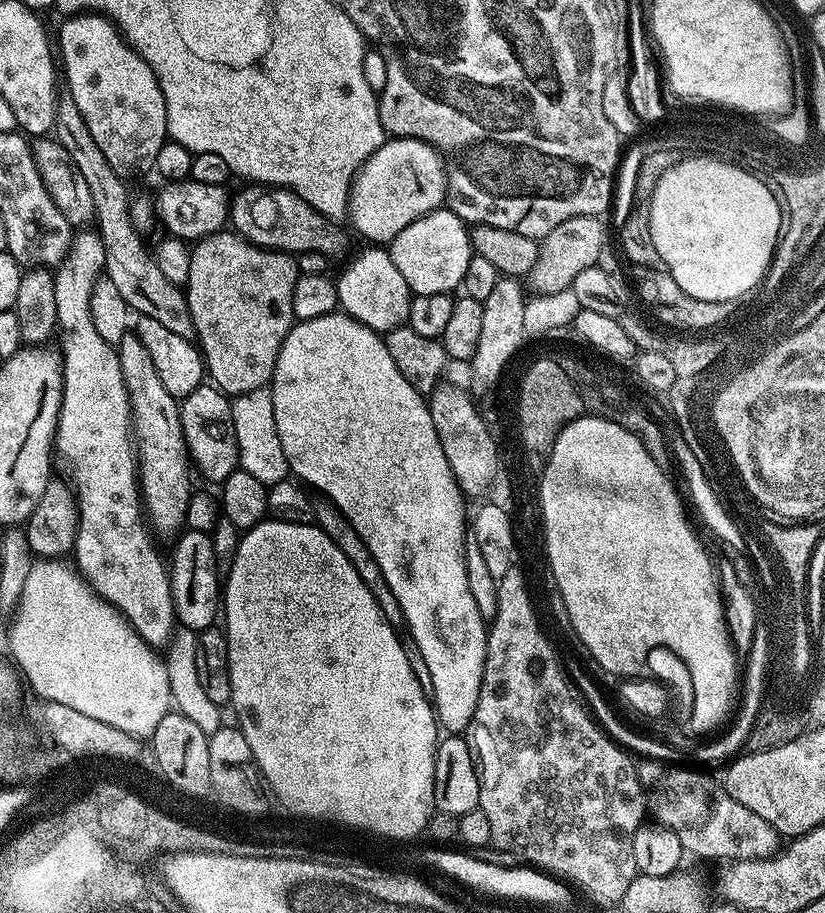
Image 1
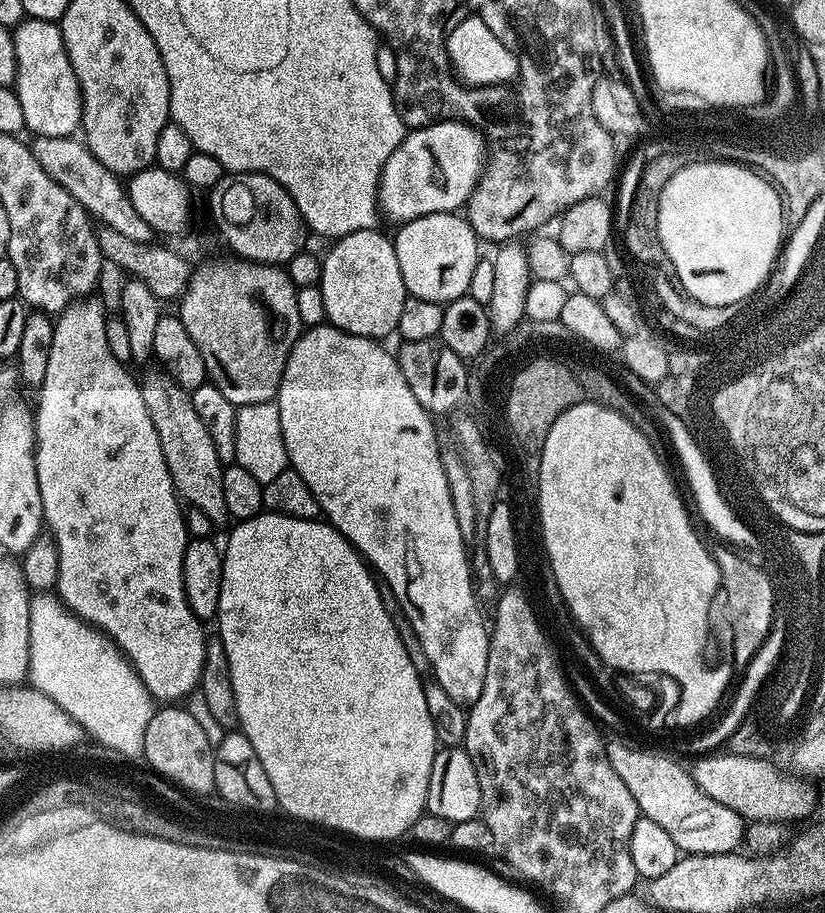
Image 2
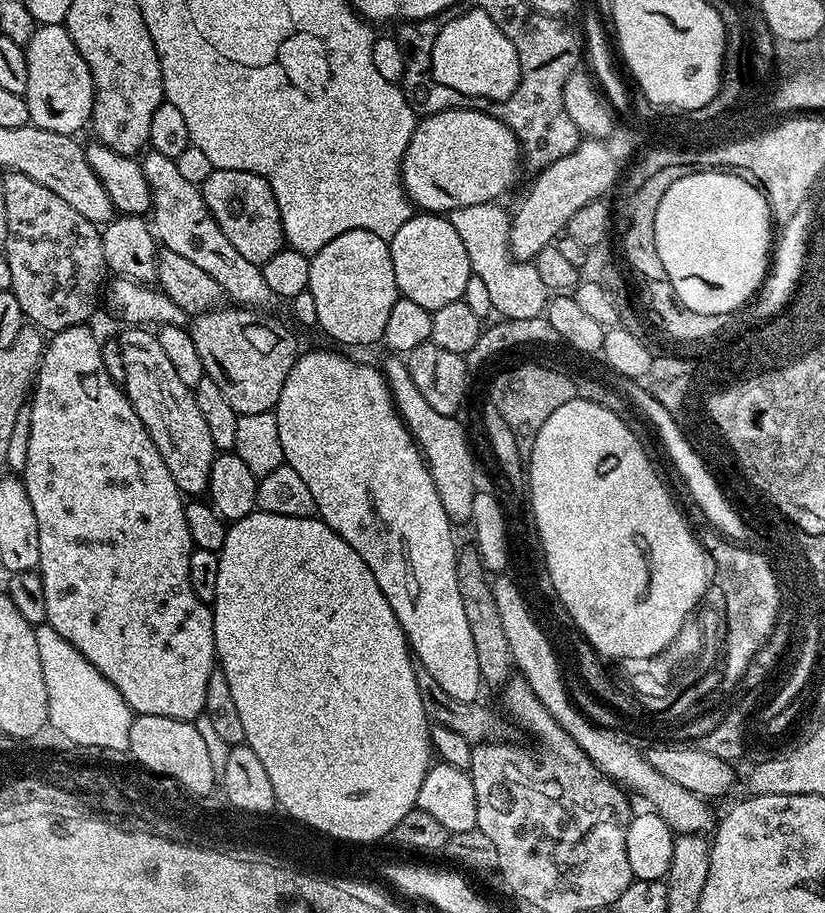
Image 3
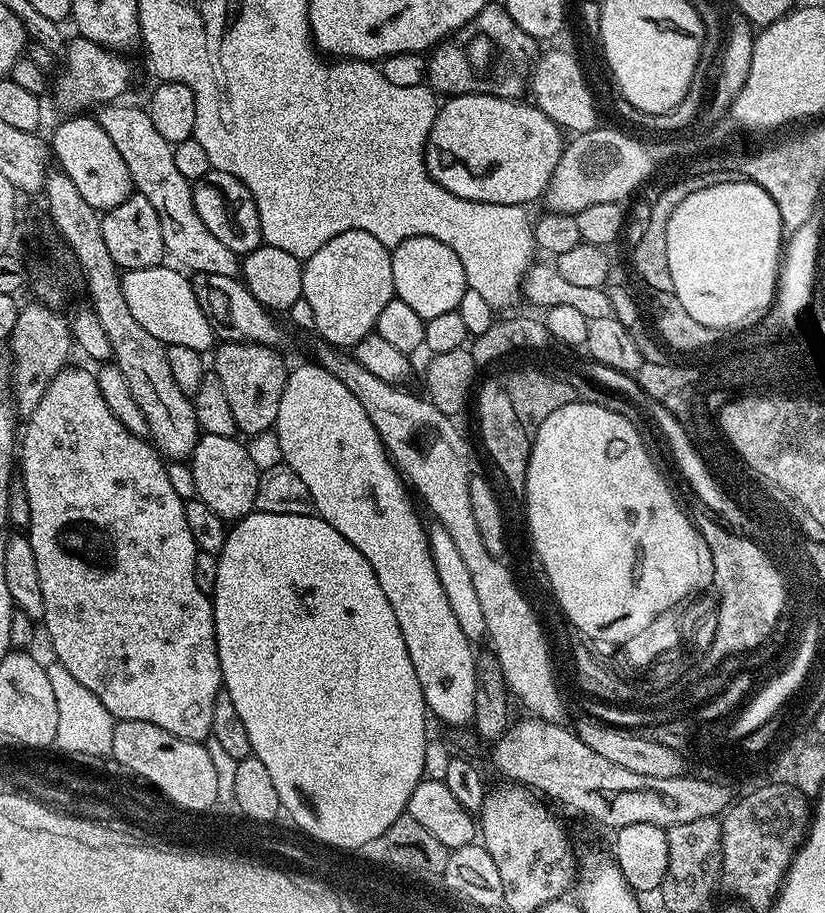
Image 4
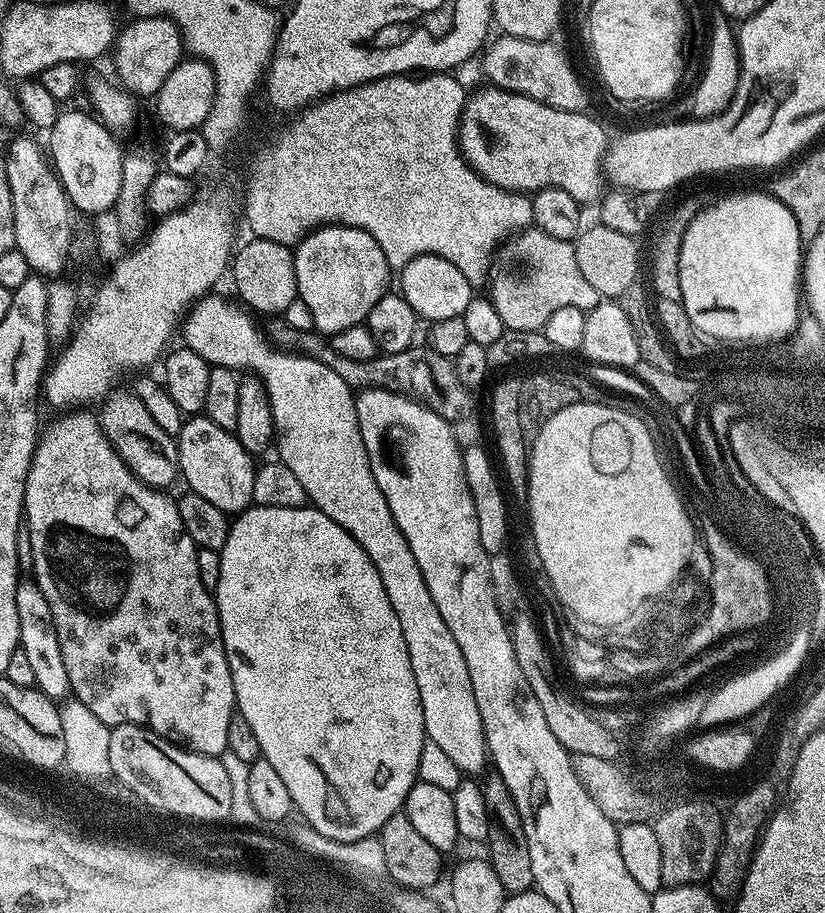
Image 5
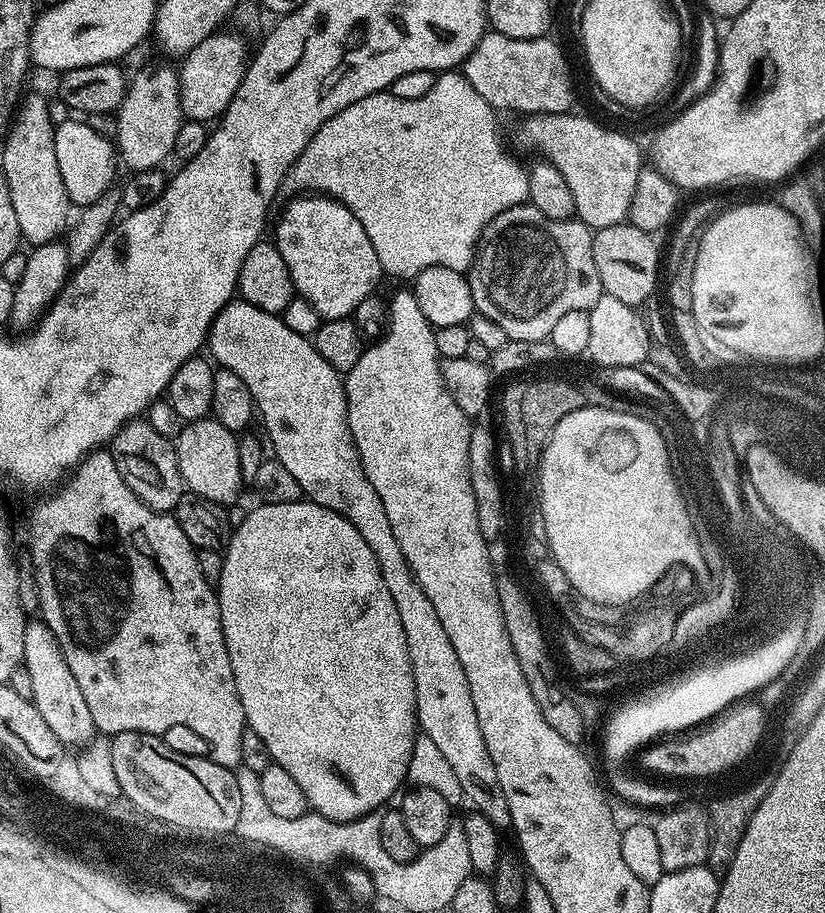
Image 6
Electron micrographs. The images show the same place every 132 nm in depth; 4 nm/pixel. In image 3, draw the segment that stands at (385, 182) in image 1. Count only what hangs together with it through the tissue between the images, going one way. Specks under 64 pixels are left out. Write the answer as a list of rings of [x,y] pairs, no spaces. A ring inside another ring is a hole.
[[[451,108],[445,112],[436,112],[432,116],[425,116],[417,123],[414,134],[410,138],[410,146],[406,146],[404,161],[400,164],[400,181],[404,183],[404,195],[412,201],[417,209],[423,210],[428,214],[450,214],[456,208],[465,208],[475,204],[490,204],[499,201],[499,196],[515,182],[516,171],[519,168],[522,168],[520,142],[516,139],[515,134],[497,116],[492,115],[491,111],[479,112],[473,108]]]

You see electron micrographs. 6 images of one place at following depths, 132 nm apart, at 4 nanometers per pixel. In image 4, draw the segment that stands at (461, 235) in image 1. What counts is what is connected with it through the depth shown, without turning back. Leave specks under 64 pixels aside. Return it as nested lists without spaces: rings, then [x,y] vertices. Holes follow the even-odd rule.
[[[415,236],[406,238],[406,242],[391,249],[391,254],[395,299],[406,302],[406,306],[411,306],[424,321],[459,309],[462,294],[469,286],[462,262],[458,262],[458,254],[454,254],[446,242],[438,242],[438,238]]]

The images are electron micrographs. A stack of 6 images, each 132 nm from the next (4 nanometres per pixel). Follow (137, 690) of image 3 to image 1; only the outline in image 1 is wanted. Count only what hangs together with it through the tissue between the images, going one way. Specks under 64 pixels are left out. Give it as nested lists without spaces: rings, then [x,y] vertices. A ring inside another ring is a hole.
[[[80,230],[73,235],[68,250],[60,261],[54,272],[54,306],[56,307],[56,323],[58,325],[58,334],[62,336],[62,355],[64,358],[64,393],[62,394],[62,402],[60,403],[60,421],[56,423],[56,439],[54,448],[57,453],[60,452],[66,459],[72,462],[74,476],[76,478],[75,493],[80,505],[80,525],[76,531],[76,547],[74,549],[75,565],[82,576],[88,581],[93,589],[109,604],[120,611],[127,618],[132,629],[142,637],[147,644],[153,646],[165,645],[174,630],[177,623],[176,611],[172,605],[172,581],[170,579],[170,568],[160,557],[158,549],[152,545],[153,537],[150,535],[149,529],[146,527],[145,517],[142,515],[142,497],[140,494],[140,486],[138,483],[138,457],[134,451],[134,433],[132,431],[132,412],[128,406],[128,395],[126,394],[126,384],[122,382],[122,370],[118,366],[118,354],[115,347],[106,342],[106,338],[102,338],[102,334],[98,334],[97,328],[94,326],[94,318],[90,318],[90,290],[94,288],[94,281],[104,272],[104,247],[102,246],[102,238],[99,232],[95,230]]]

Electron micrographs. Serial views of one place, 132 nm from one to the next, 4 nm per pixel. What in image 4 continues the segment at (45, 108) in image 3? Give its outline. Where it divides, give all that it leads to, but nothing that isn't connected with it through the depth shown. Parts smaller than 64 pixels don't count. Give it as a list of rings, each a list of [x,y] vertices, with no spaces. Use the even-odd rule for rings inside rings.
[[[79,34],[67,41],[62,57],[64,69],[61,70],[60,77],[54,80],[56,100],[65,108],[65,113],[80,114],[85,110],[92,110],[88,108],[111,104],[123,97],[120,95],[127,90],[128,83],[132,80],[132,68],[120,56],[123,55],[119,51],[98,46],[98,42],[90,42]]]

